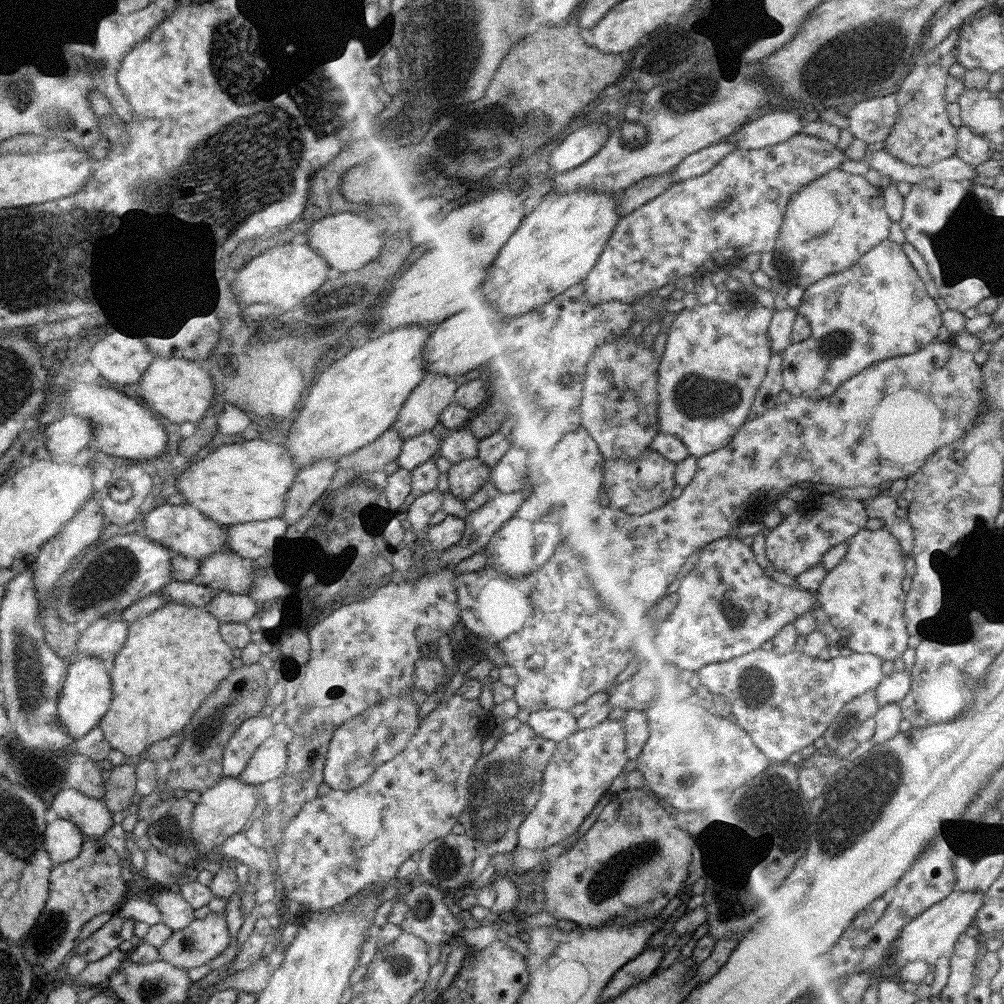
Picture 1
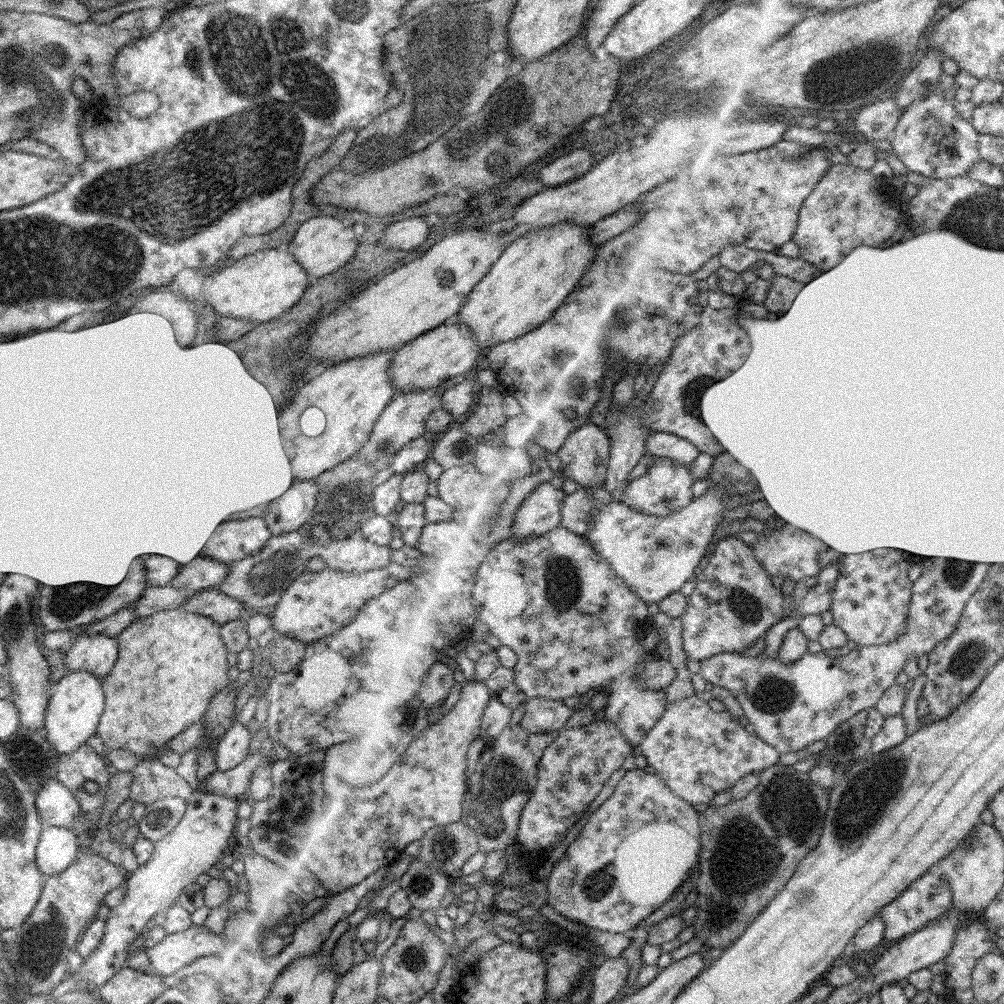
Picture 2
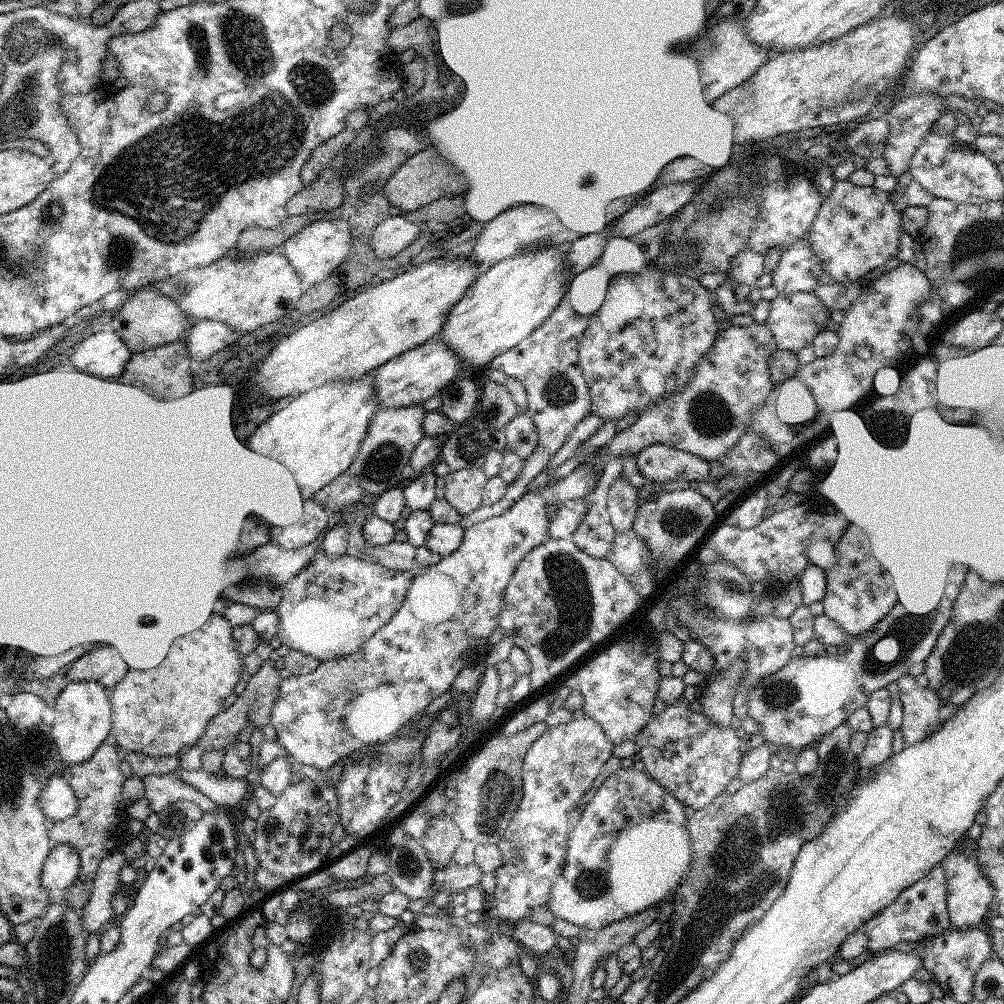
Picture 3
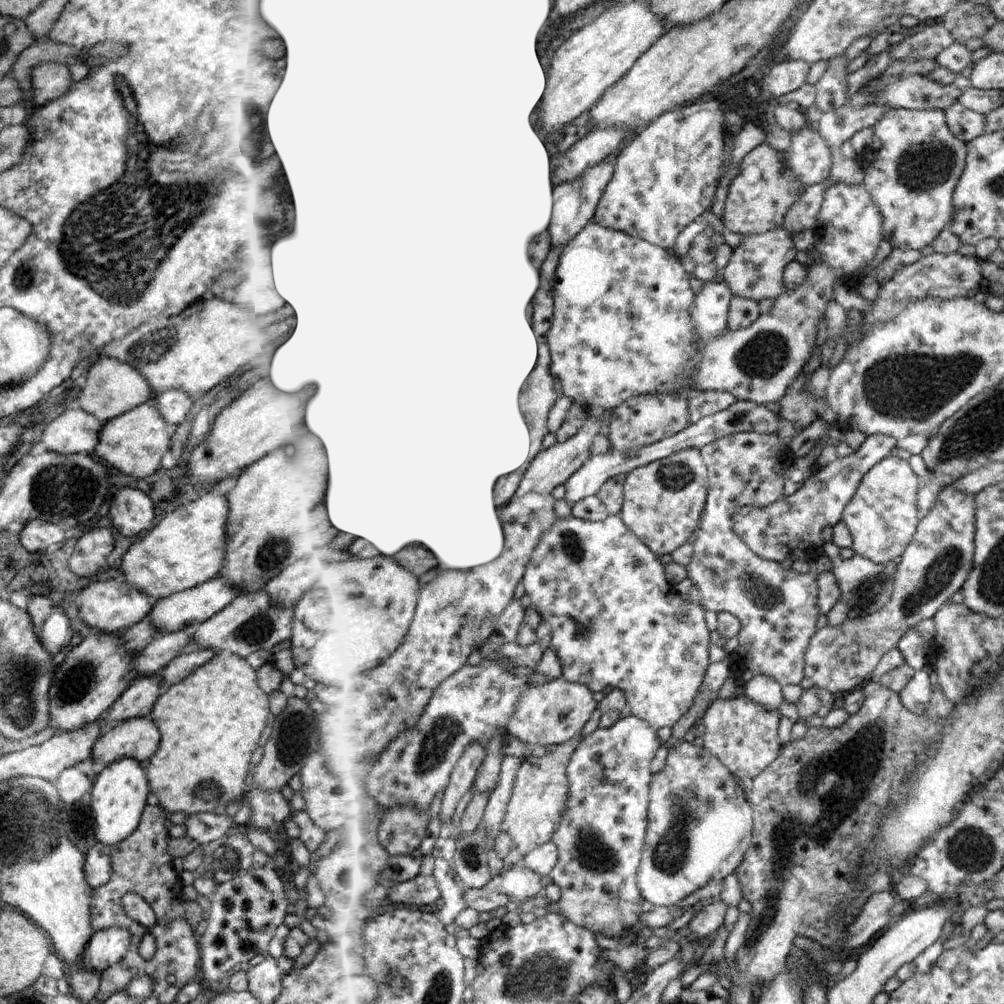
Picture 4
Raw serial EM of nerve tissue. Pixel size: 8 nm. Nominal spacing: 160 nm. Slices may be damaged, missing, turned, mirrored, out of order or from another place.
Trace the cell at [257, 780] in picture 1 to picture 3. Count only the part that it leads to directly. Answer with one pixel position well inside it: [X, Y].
[228, 793]

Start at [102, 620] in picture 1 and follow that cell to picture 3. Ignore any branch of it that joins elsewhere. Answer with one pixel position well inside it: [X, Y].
[108, 666]

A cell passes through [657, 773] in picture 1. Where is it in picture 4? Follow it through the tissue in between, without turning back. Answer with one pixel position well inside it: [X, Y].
[744, 737]

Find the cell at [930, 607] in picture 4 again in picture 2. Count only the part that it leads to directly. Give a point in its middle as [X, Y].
[793, 705]

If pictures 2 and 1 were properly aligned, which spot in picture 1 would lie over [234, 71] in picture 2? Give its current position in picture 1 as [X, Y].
[241, 70]

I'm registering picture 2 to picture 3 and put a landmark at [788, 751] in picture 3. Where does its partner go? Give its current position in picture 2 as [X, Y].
[799, 754]

